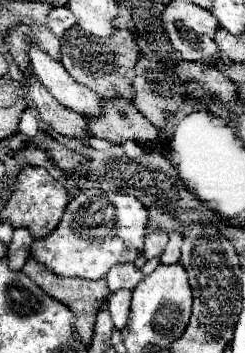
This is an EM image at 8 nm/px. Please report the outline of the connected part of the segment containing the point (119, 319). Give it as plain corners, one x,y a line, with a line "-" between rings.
119,289
115,293
109,295
109,311
113,317
113,325
117,329
121,329
127,323
127,315
129,315
129,305
131,305
131,291
129,289

